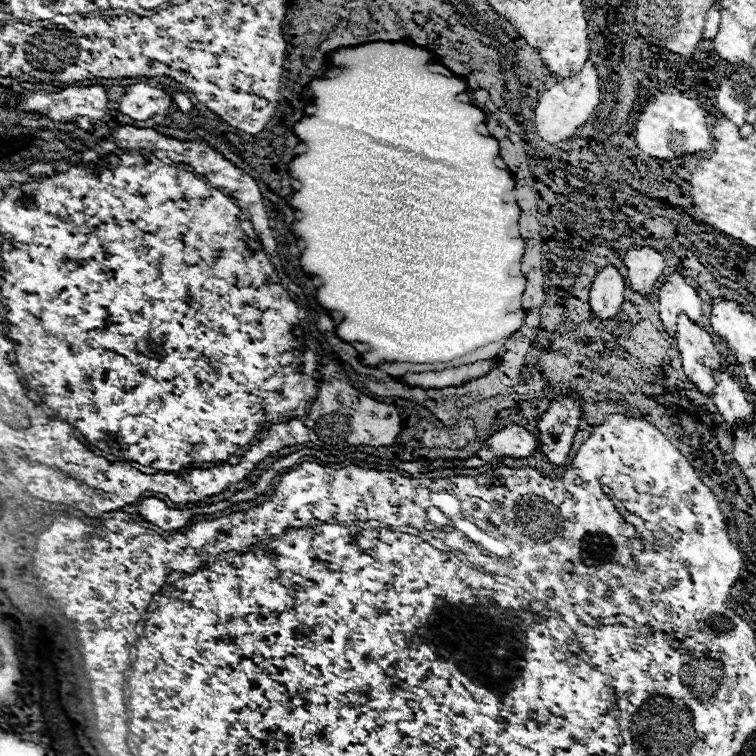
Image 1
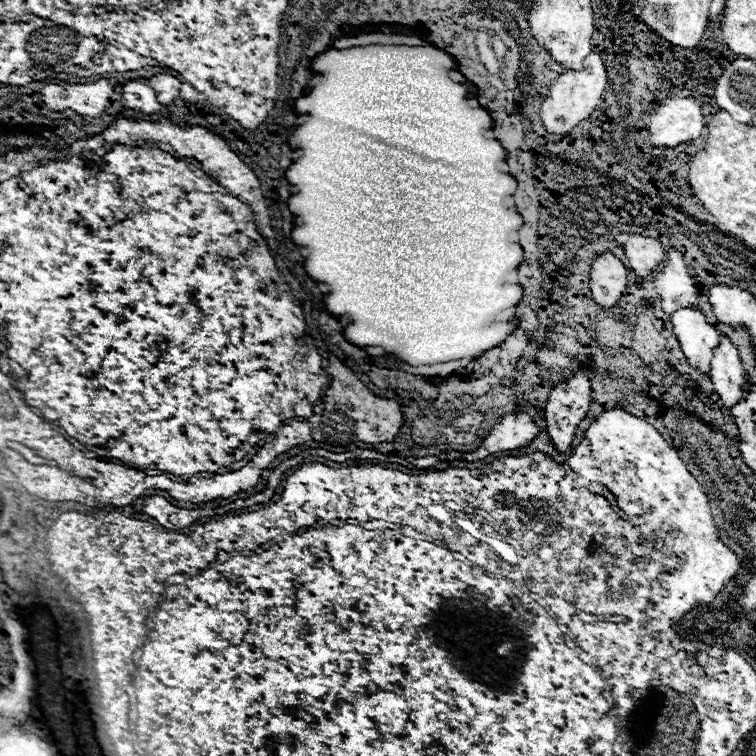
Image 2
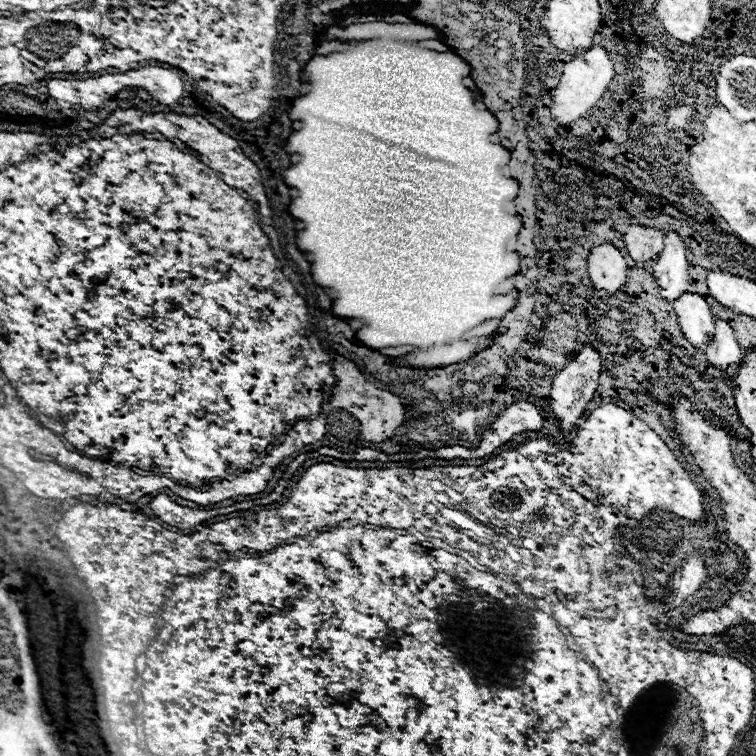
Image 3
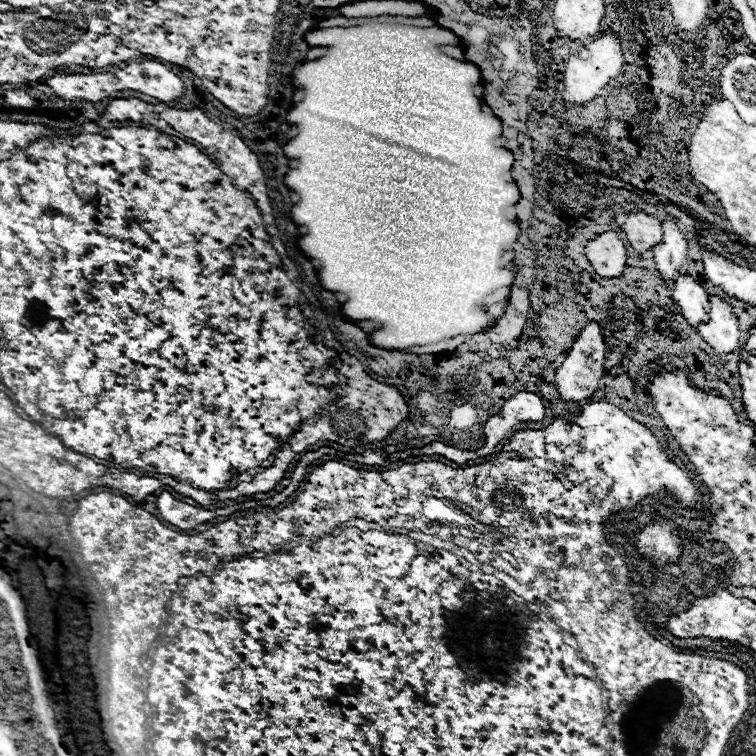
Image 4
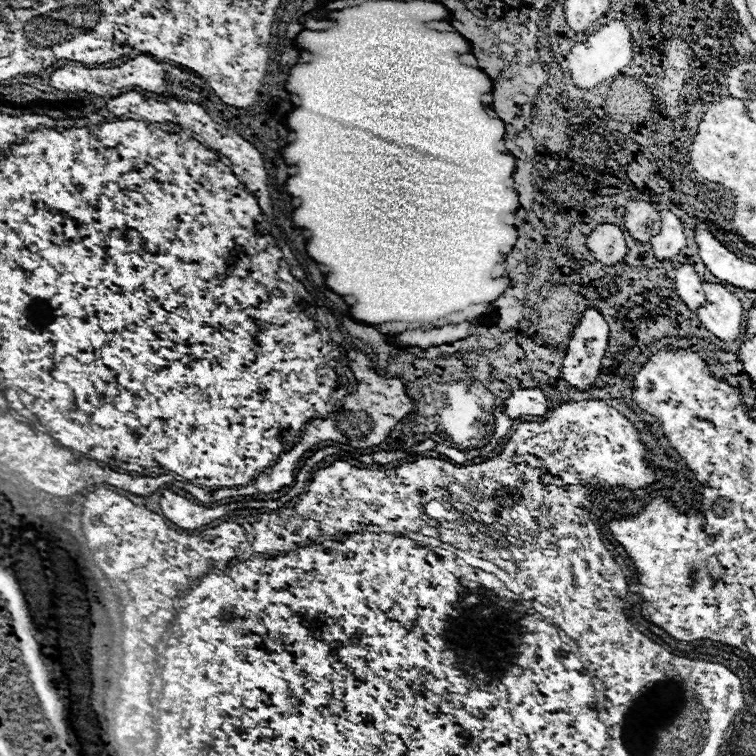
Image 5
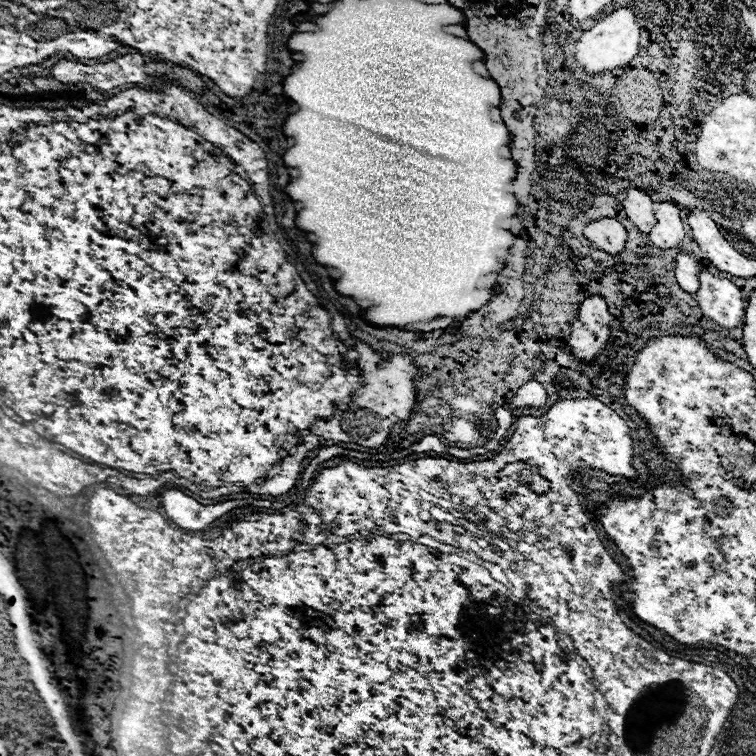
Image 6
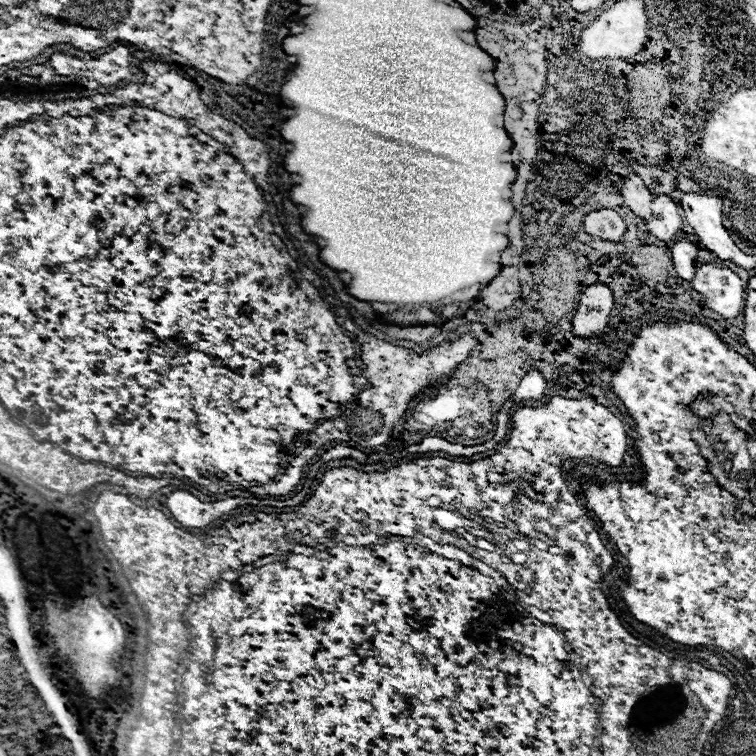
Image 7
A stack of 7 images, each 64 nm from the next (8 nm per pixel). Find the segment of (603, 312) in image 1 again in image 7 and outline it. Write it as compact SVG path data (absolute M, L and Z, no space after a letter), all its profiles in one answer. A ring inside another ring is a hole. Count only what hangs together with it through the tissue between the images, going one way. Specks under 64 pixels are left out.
M602 208L602 210L590 212L584 218L584 232L592 234L592 236L600 236L604 240L620 242L622 234L626 232L626 224L616 210Z

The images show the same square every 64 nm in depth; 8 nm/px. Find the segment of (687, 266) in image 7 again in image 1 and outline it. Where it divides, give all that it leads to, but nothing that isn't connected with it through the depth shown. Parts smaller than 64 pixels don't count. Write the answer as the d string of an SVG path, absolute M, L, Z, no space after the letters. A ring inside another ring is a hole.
M680 314L676 320L676 344L686 376L698 384L702 392L712 396L712 386L716 386L714 370L720 362L720 352L710 332L694 324L686 314Z

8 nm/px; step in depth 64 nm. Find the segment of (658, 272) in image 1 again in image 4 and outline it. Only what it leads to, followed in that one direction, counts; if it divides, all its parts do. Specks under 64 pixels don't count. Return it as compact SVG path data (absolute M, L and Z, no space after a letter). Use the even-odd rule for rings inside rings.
M642 210L628 212L626 222L624 222L624 232L628 242L632 244L634 250L644 252L652 248L656 242L662 238L662 224L656 216L650 216Z

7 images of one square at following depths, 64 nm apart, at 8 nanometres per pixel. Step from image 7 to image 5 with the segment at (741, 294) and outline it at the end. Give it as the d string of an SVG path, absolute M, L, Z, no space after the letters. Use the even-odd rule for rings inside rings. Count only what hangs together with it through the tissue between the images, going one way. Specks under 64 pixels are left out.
M702 282L706 302L698 310L700 322L722 342L730 342L738 336L742 326L742 304L726 284Z

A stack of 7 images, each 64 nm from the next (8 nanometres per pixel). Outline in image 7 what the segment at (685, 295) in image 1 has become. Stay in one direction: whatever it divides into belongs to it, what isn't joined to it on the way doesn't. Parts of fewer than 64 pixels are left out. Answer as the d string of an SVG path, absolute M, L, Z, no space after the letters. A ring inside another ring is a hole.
M660 194L652 200L652 216L648 220L648 230L662 242L674 240L682 226L682 208L670 196Z

